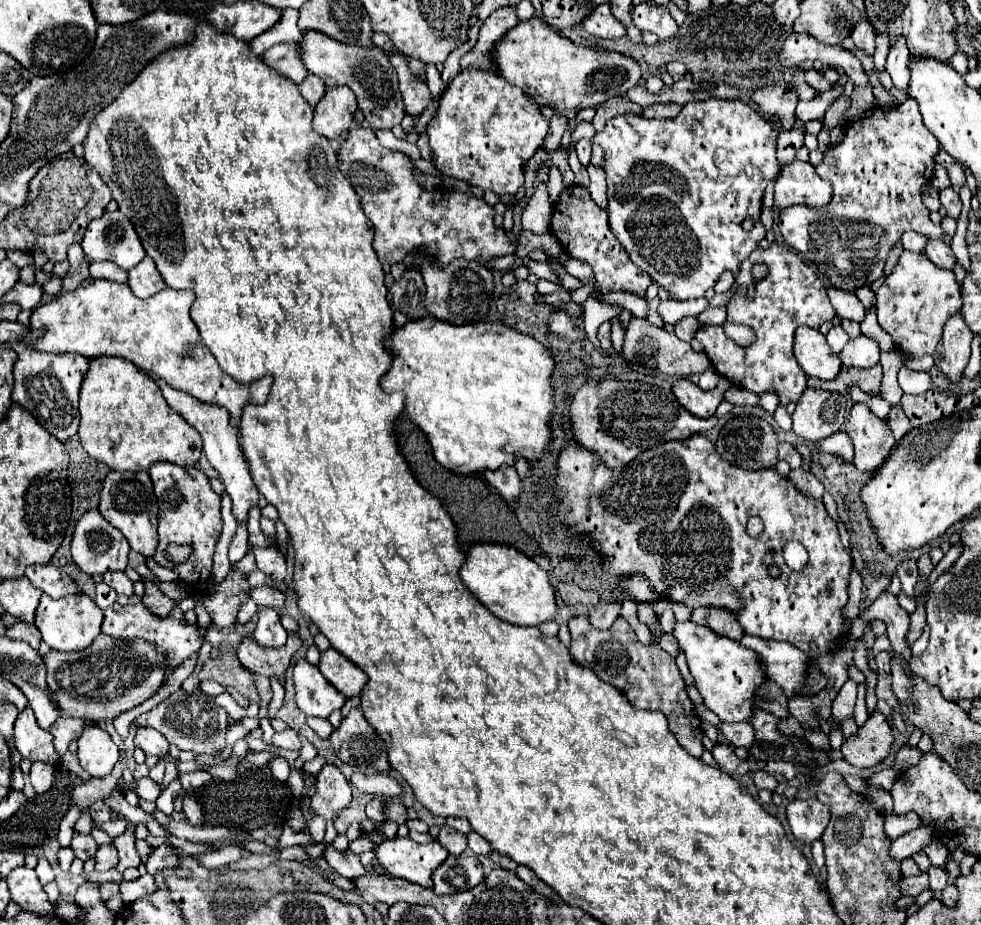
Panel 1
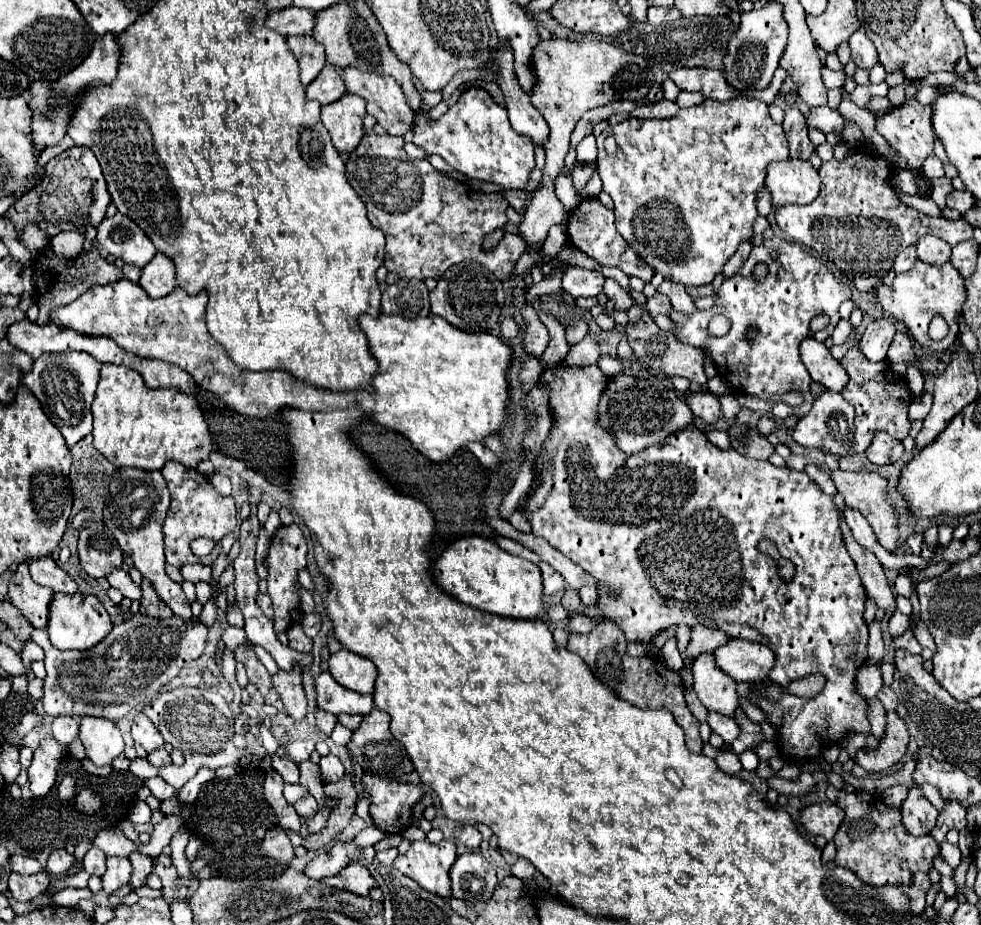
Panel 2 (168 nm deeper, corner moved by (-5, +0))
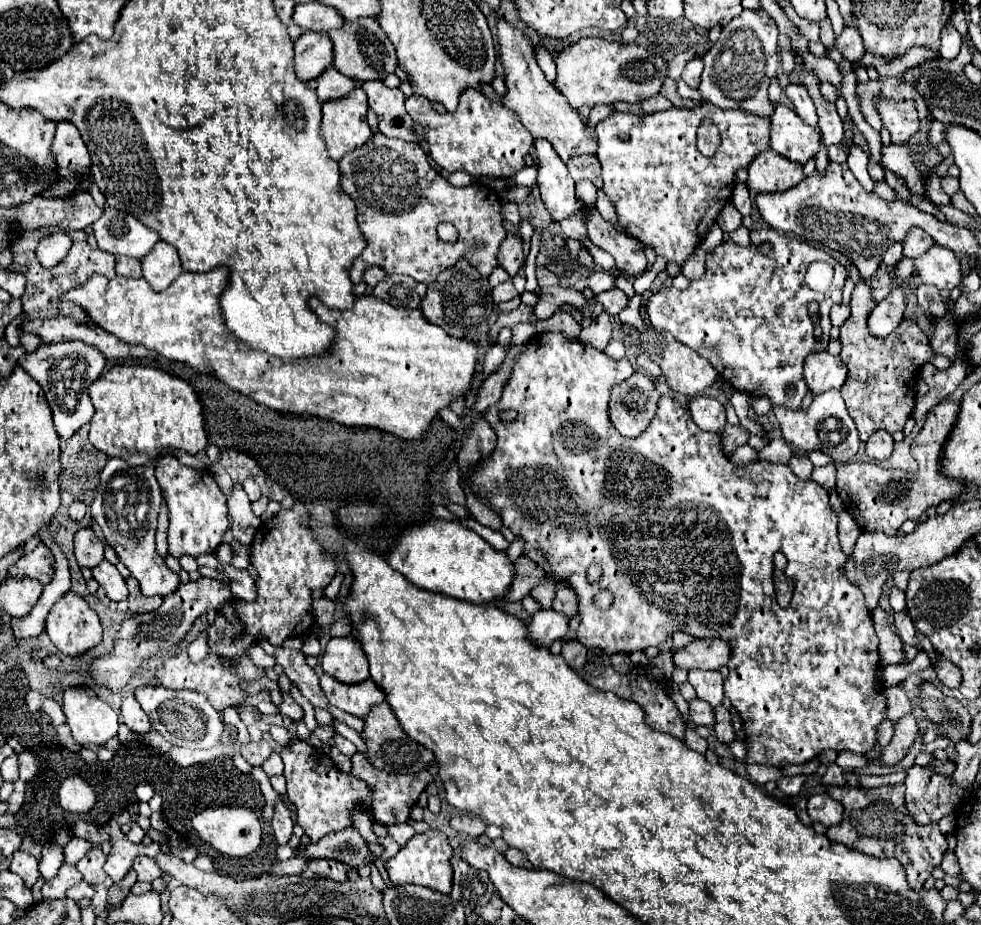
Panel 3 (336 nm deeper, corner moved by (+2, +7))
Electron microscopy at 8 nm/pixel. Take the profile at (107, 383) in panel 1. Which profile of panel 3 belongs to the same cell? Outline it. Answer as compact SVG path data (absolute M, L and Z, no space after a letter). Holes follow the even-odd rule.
M114 366L90 388L96 408L90 420L90 442L106 456L118 456L128 464L152 464L162 448L182 448L196 454L206 448L202 406L194 388L178 376L150 366Z

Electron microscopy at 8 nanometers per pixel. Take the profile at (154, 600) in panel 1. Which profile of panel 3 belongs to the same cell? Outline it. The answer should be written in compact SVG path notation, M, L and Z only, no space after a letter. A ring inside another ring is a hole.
M126 578L126 586L128 586L128 592L130 592L128 594L128 608L132 612L152 612L162 604L162 596L152 596L152 598L142 596L138 580Z

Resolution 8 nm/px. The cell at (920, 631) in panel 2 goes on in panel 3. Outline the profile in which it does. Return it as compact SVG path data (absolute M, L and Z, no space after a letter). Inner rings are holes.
M940 658L940 664L936 666L936 674L938 674L938 680L948 686L948 688L958 688L960 682L962 682L962 672L958 666L954 668L946 668L948 666L948 660Z

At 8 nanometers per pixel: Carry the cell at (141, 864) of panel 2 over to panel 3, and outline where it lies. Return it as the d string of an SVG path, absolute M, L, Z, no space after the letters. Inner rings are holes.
M138 856L134 860L134 870L138 874L138 880L146 880L146 882L152 882L156 878L160 878L164 872L158 868L156 860L154 858L148 858L148 856Z

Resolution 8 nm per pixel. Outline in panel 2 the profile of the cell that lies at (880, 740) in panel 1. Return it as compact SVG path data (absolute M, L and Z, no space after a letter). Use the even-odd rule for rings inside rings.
M889 711L887 727L885 727L883 737L879 739L879 747L859 749L855 755L855 763L861 765L869 773L883 773L885 769L901 761L901 757L907 751L907 743L909 743L909 731L903 719L899 719L897 713Z

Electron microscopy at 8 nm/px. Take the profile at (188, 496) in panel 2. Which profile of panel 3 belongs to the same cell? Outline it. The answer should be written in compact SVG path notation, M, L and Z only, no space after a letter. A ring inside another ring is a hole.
M162 456L156 464L156 476L160 488L164 490L170 508L170 528L168 528L168 550L174 558L182 554L200 556L206 552L216 552L228 530L228 508L226 496L218 488L214 476L206 470L196 470L180 464L174 456Z

